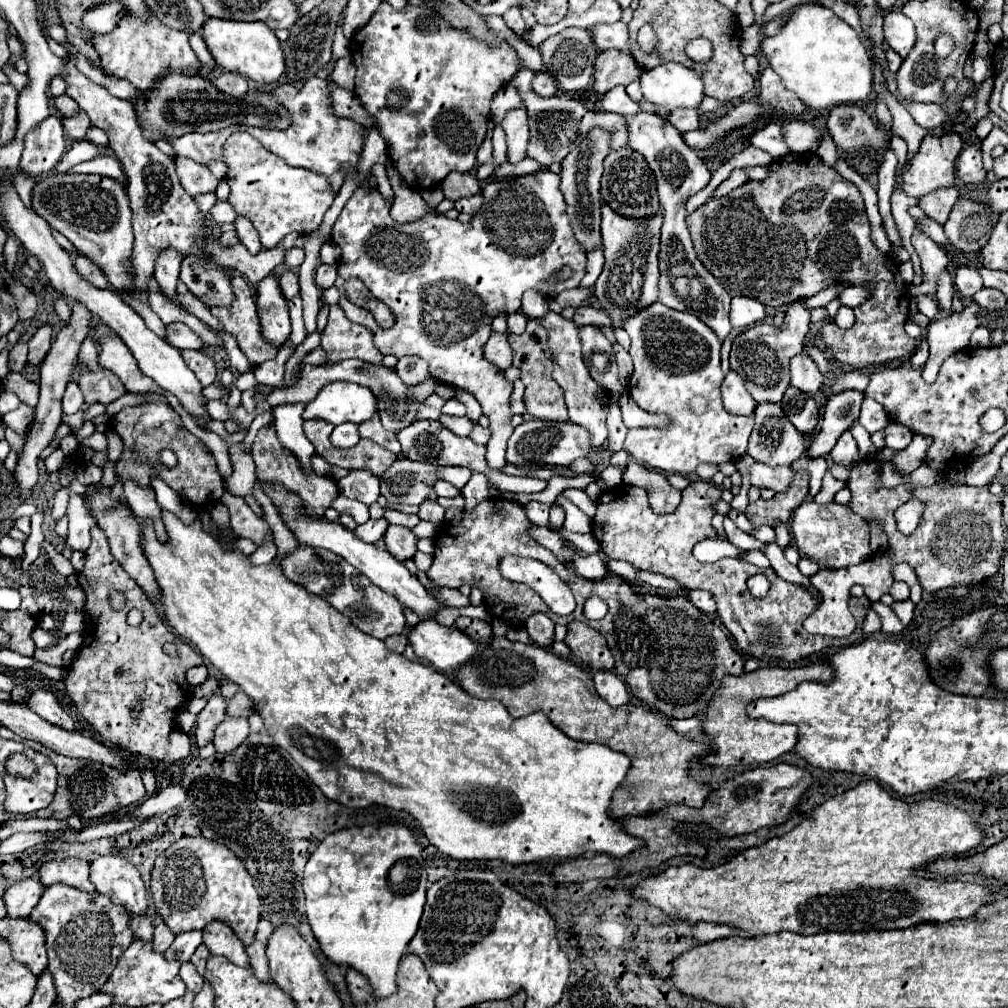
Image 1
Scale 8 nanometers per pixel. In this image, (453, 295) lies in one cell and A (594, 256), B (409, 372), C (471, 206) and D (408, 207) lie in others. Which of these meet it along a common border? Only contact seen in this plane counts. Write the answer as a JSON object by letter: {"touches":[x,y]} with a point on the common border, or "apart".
{"A":{"touches":[585,268]},"B":{"touches":[421,357]},"C":{"touches":[481,206]},"D":{"touches":[407,222]}}

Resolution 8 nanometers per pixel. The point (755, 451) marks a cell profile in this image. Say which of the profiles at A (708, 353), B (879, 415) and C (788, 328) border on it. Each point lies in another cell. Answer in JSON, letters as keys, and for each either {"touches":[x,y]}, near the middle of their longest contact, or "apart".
{"A":{"touches":[750,434]},"B":"apart","C":{"touches":[768,402]}}

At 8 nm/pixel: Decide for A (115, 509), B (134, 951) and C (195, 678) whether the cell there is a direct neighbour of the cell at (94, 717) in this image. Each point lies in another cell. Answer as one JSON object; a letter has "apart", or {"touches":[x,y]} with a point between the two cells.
{"A":{"touches":[123,568]},"B":"apart","C":{"touches":[187,670]}}

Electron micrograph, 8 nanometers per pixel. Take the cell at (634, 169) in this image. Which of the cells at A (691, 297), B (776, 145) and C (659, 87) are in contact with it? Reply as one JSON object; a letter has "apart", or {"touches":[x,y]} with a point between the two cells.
{"A":{"touches":[653,173]},"B":"apart","C":"apart"}

